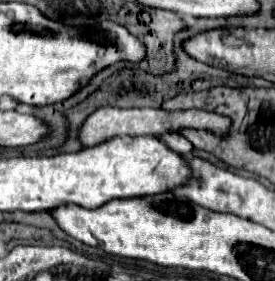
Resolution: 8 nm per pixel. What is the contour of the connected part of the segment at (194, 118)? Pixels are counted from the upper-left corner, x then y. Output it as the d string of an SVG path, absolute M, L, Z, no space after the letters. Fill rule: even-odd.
M98 108L92 112L80 126L78 130L78 140L82 146L96 146L112 136L156 136L164 134L170 130L180 130L180 128L204 128L212 130L216 134L226 134L230 126L230 120L226 116L218 116L214 112L204 112L204 110L174 110L166 112L160 108Z

